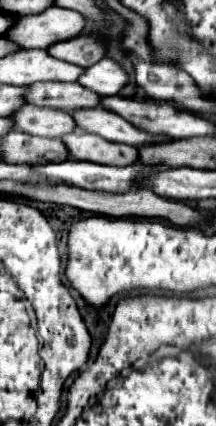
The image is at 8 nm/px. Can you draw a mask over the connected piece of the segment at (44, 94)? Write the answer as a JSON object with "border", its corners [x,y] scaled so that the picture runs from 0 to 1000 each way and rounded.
{"border":[[[185,192],[148,197],[130,211],[130,239],[167,249],[231,249],[231,254],[435,254],[463,249],[472,225],[389,207],[361,192]]]}

